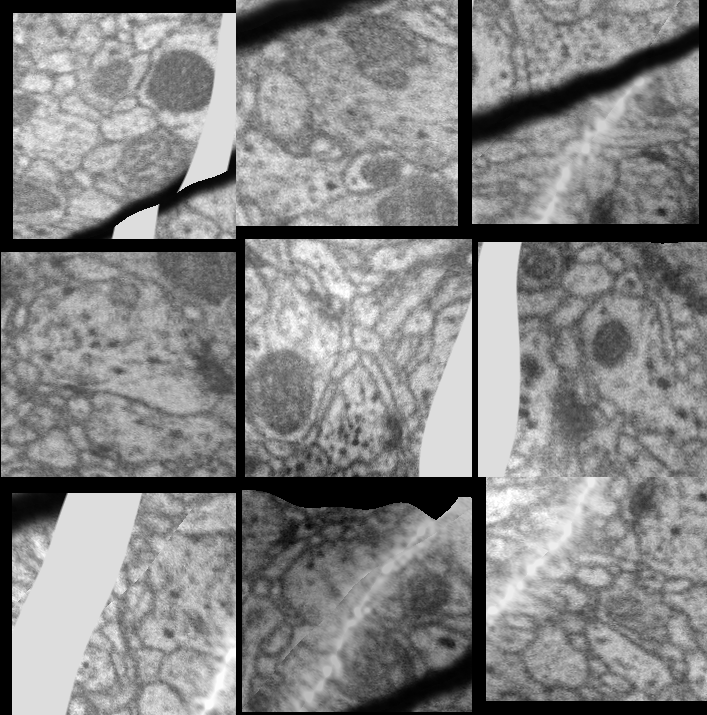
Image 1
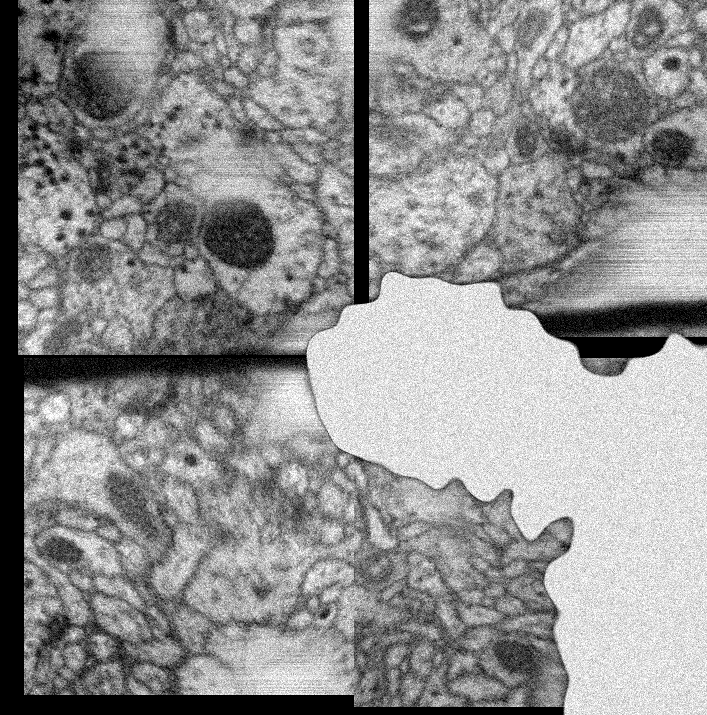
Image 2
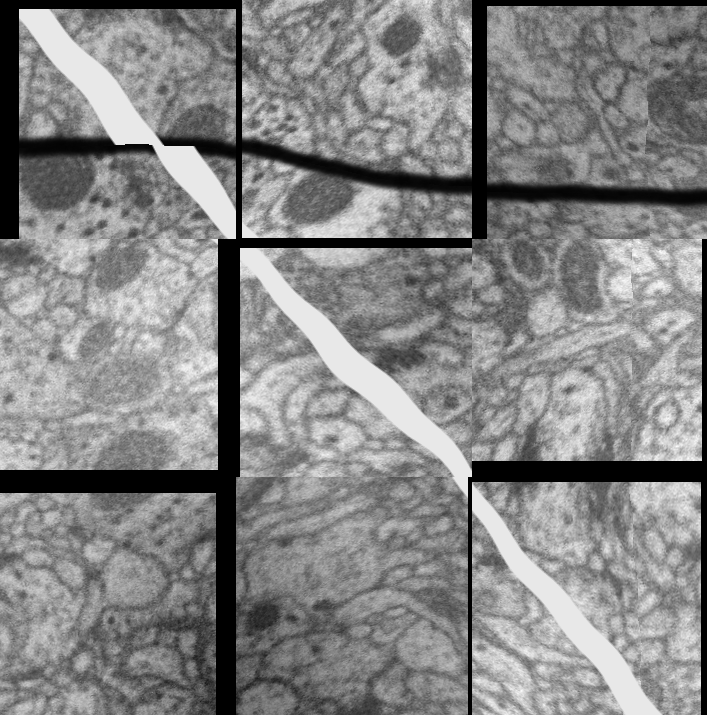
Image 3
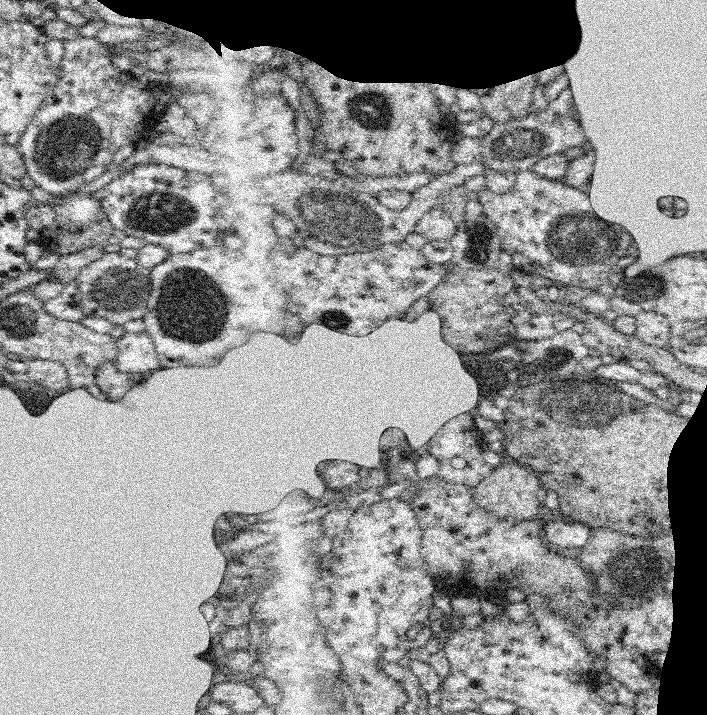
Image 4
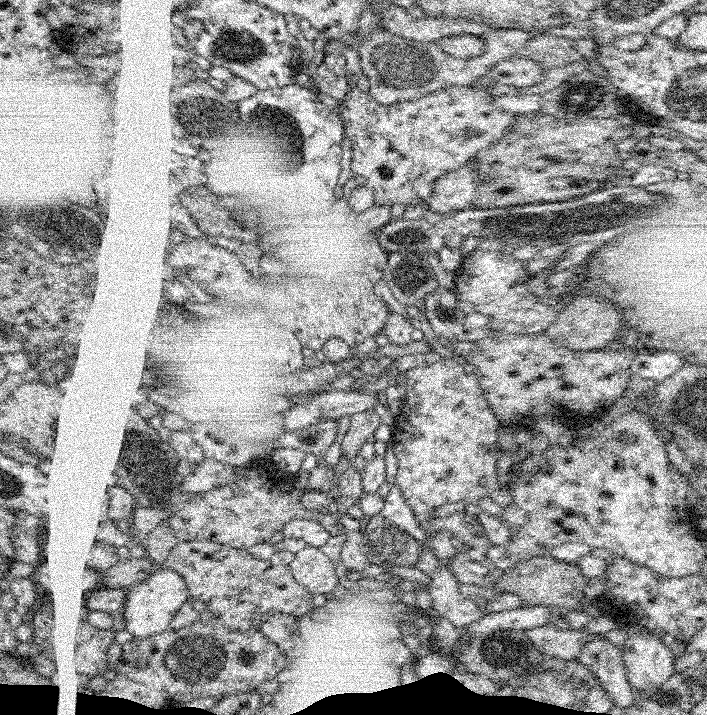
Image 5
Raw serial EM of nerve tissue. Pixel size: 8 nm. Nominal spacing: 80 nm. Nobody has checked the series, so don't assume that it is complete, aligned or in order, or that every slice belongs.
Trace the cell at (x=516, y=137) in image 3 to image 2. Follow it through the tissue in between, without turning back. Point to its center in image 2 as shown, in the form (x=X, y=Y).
(x=449, y=110)

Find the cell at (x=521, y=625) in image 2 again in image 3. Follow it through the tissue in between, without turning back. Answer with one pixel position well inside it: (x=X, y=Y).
(x=689, y=641)

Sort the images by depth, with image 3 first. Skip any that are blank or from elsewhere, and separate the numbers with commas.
3, 1, 2, 5, 4

